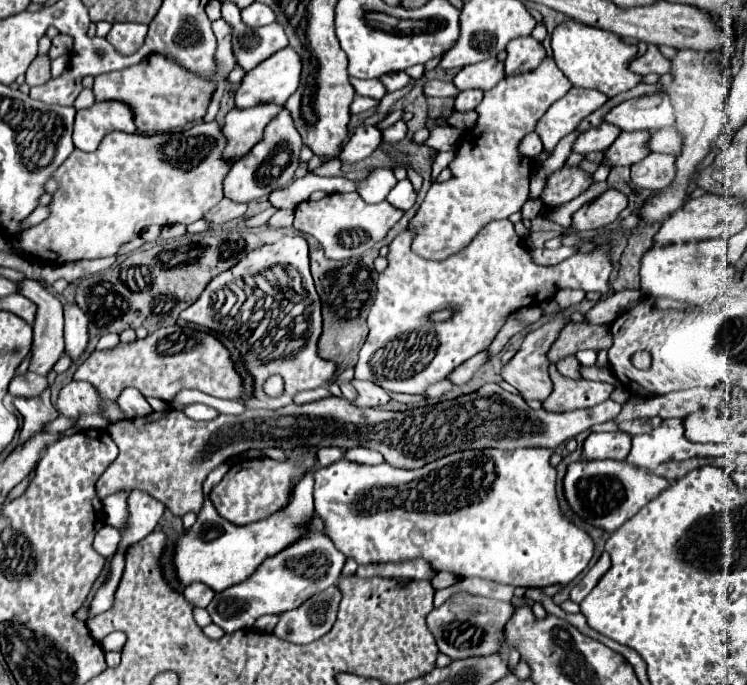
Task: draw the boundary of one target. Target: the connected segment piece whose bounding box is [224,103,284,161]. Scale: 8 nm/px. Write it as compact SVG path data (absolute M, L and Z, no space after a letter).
M262 103L248 109L232 109L224 119L224 135L228 145L224 149L224 157L230 161L246 155L264 135L266 125L276 119L276 115L284 109L284 105Z

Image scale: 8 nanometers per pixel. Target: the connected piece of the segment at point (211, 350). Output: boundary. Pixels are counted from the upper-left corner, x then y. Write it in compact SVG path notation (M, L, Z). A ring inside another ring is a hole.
M160 327L146 339L134 343L120 343L112 351L94 351L74 373L74 381L88 381L96 387L100 397L116 401L120 391L136 387L144 397L156 397L166 403L174 399L180 389L198 389L218 399L238 401L244 395L242 377L238 375L230 351L208 331L190 327Z

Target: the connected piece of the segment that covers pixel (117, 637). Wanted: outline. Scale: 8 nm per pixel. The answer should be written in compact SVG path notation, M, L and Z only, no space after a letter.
M119 631L112 632L108 637L102 639L102 647L104 647L104 651L122 651L124 643L126 643L126 635Z

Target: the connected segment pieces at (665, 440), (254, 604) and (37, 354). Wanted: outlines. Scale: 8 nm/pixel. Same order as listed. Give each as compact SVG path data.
M669 418L662 419L662 423L642 435L632 437L632 451L626 457L628 463L646 469L646 471L654 471L660 463L664 461L684 461L684 459L692 459L692 457L720 457L726 453L726 445L710 445L710 443L692 443L684 437L684 425L682 419Z
M324 533L306 535L298 543L266 559L248 581L234 585L224 593L216 593L206 609L214 623L224 629L224 633L250 629L258 617L292 611L304 601L308 601L312 595L326 591L326 587L334 585L340 579L344 561L346 557L334 547L334 543Z
M26 279L20 283L20 293L36 303L36 319L34 319L34 341L30 349L30 367L38 375L48 375L64 351L64 319L60 301L50 295L38 281Z

